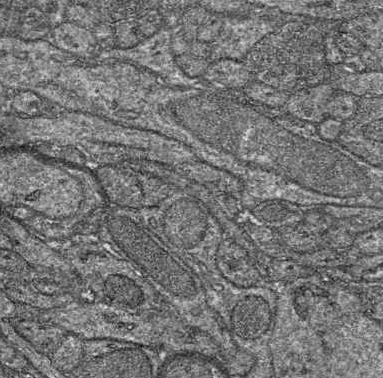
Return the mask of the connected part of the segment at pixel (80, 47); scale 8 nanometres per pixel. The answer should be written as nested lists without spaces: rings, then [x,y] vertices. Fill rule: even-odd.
[[[70,21],[53,28],[50,40],[59,49],[84,59],[95,57],[101,50],[91,29]]]

